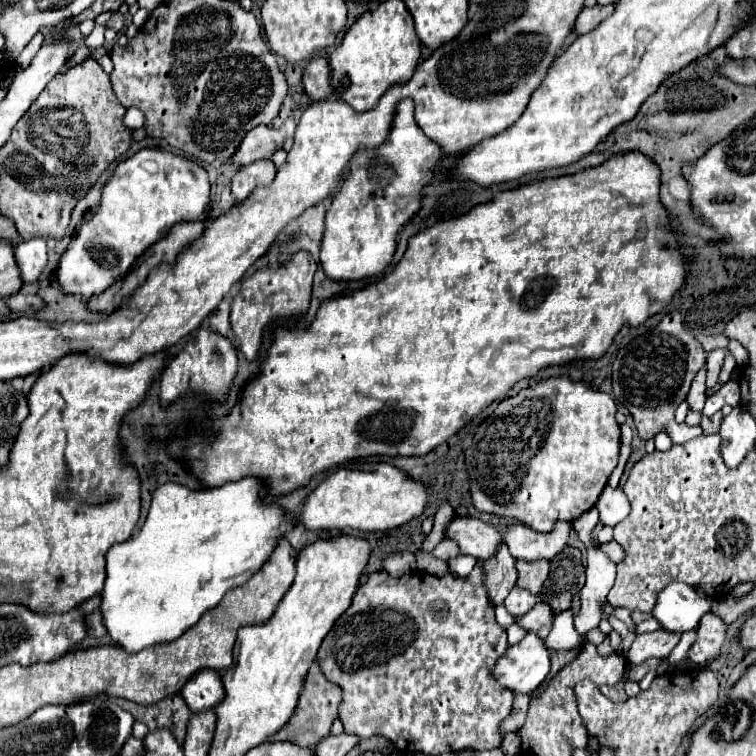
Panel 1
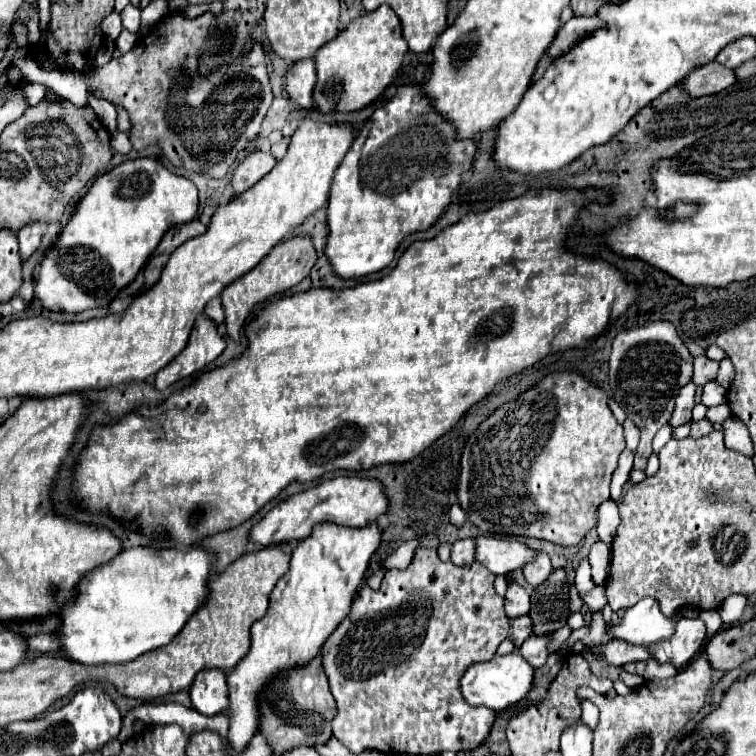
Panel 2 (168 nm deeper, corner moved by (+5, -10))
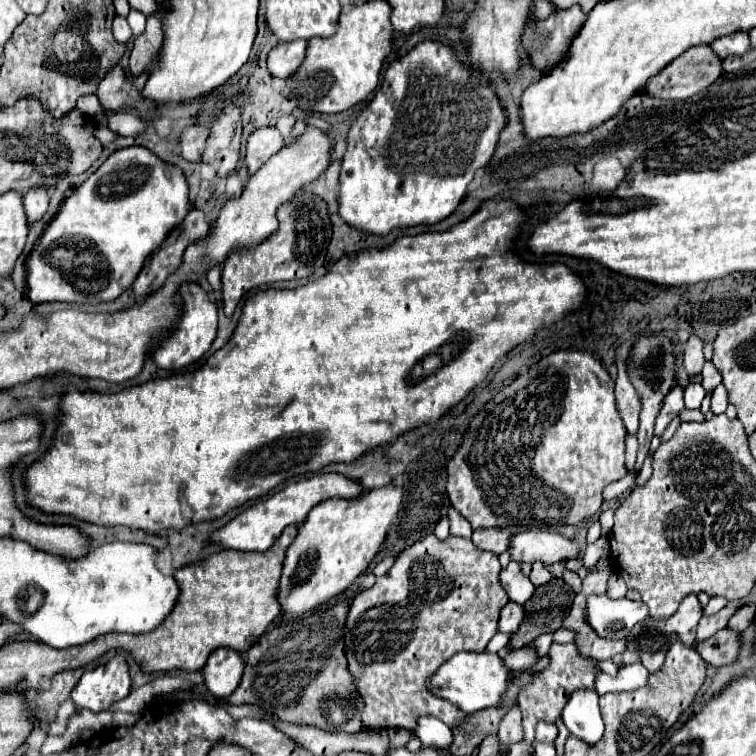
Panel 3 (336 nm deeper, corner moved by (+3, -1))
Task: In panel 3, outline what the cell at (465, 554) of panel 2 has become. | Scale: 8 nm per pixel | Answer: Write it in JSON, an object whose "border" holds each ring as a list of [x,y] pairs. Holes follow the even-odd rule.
{"border":[[[478,528],[472,534],[472,542],[476,542],[476,546],[484,550],[492,550],[496,554],[510,550],[510,538],[512,538],[512,532],[502,528]]]}

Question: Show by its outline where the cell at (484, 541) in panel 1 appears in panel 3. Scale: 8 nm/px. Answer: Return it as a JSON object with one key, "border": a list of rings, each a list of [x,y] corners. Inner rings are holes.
{"border":[[[524,530],[516,536],[512,536],[512,550],[510,550],[510,556],[512,560],[516,562],[536,562],[540,560],[542,564],[554,564],[554,562],[566,562],[566,560],[572,560],[572,558],[578,558],[580,554],[580,546],[562,536],[562,534],[556,534],[556,532],[544,532],[544,530]]]}

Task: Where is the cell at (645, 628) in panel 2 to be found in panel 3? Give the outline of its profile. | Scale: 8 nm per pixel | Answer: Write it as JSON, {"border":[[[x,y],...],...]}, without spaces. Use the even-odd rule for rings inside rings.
{"border":[[[608,594],[586,598],[586,622],[600,638],[620,640],[644,618],[648,618],[648,606],[642,600],[610,598]]]}

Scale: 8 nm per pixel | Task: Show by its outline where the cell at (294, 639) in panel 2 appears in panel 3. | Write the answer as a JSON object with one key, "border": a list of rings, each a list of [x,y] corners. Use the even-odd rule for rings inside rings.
{"border":[[[386,484],[382,488],[364,488],[354,500],[330,498],[314,506],[286,552],[278,592],[282,612],[286,612],[284,618],[310,612],[318,604],[344,592],[380,550],[388,526],[398,516],[400,502],[402,488]]]}

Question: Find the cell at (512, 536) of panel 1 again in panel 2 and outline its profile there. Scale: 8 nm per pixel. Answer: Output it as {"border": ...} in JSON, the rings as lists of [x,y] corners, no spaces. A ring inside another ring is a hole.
{"border":[[[536,551],[534,559],[532,559],[530,563],[526,563],[526,565],[522,567],[522,571],[524,571],[526,581],[528,581],[532,587],[536,587],[536,585],[540,585],[540,583],[550,575],[550,571],[552,571],[550,557],[548,557],[544,551]]]}

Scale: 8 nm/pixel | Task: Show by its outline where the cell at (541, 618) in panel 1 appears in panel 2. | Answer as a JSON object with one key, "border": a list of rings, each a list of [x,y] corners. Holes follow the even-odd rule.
{"border":[[[528,615],[516,617],[510,621],[510,637],[516,647],[522,647],[522,643],[532,635],[532,619]]]}

